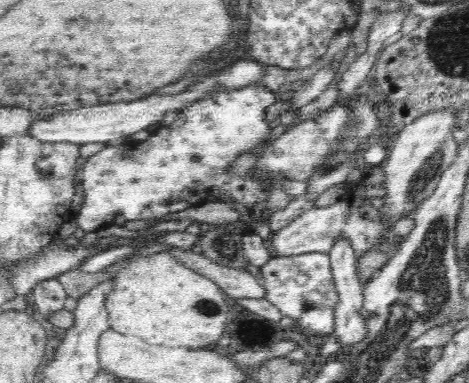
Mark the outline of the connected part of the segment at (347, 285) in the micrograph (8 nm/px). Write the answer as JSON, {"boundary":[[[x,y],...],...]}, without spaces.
{"boundary":[[[342,236],[337,238],[335,244],[329,250],[331,259],[330,267],[334,276],[335,286],[338,292],[338,301],[335,305],[335,328],[334,334],[339,340],[341,348],[360,342],[367,334],[367,323],[359,313],[363,308],[364,284],[357,277],[358,254],[352,248],[351,243]]]}

